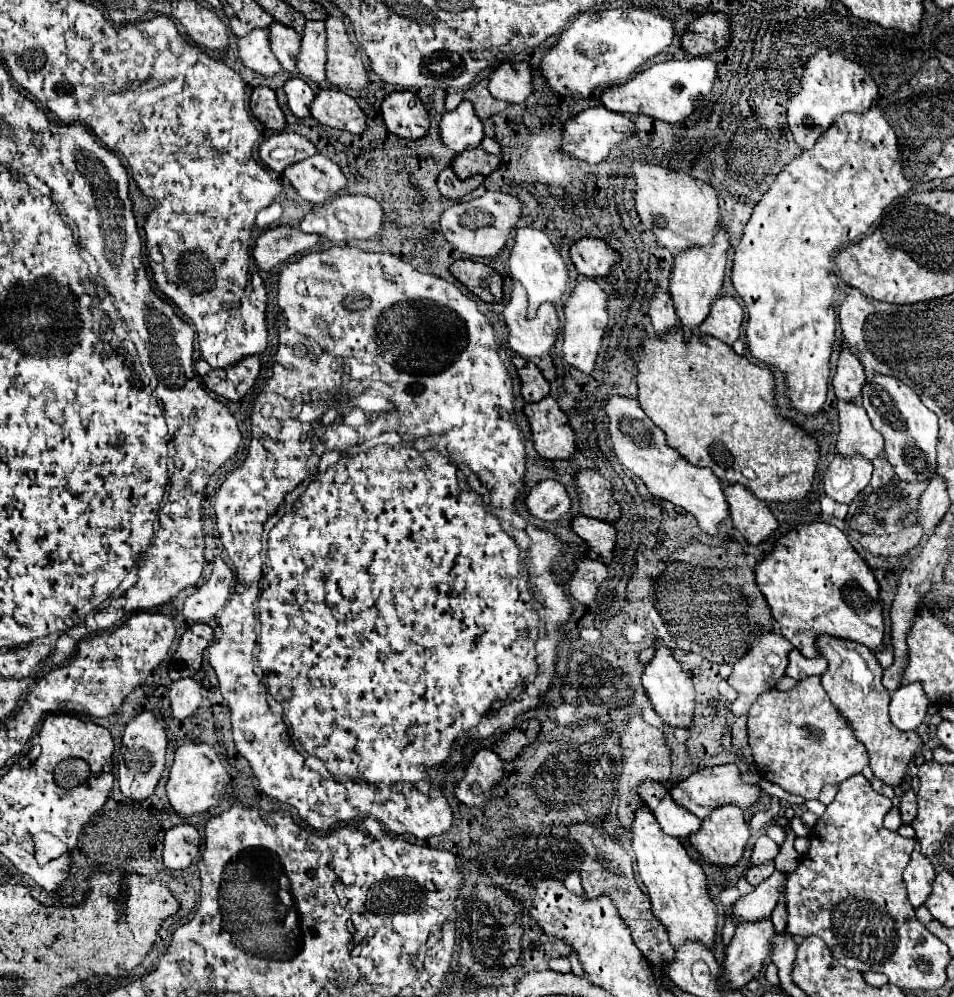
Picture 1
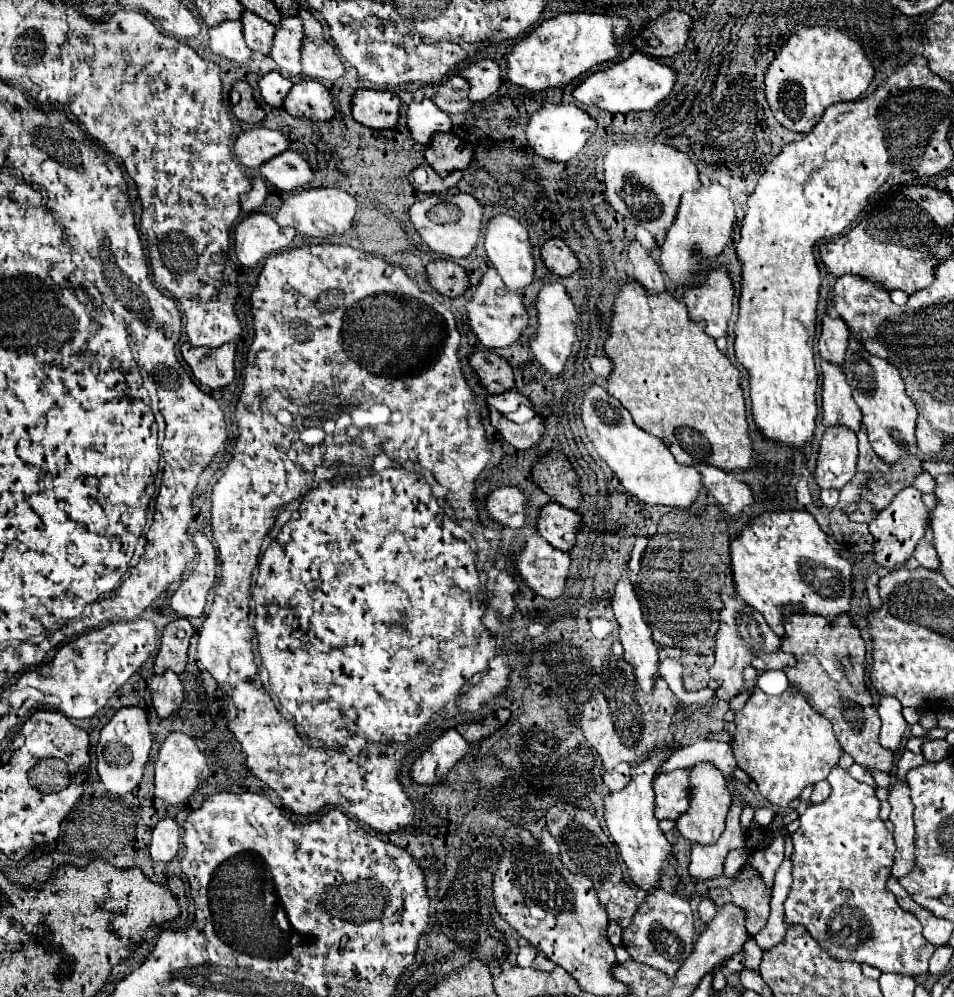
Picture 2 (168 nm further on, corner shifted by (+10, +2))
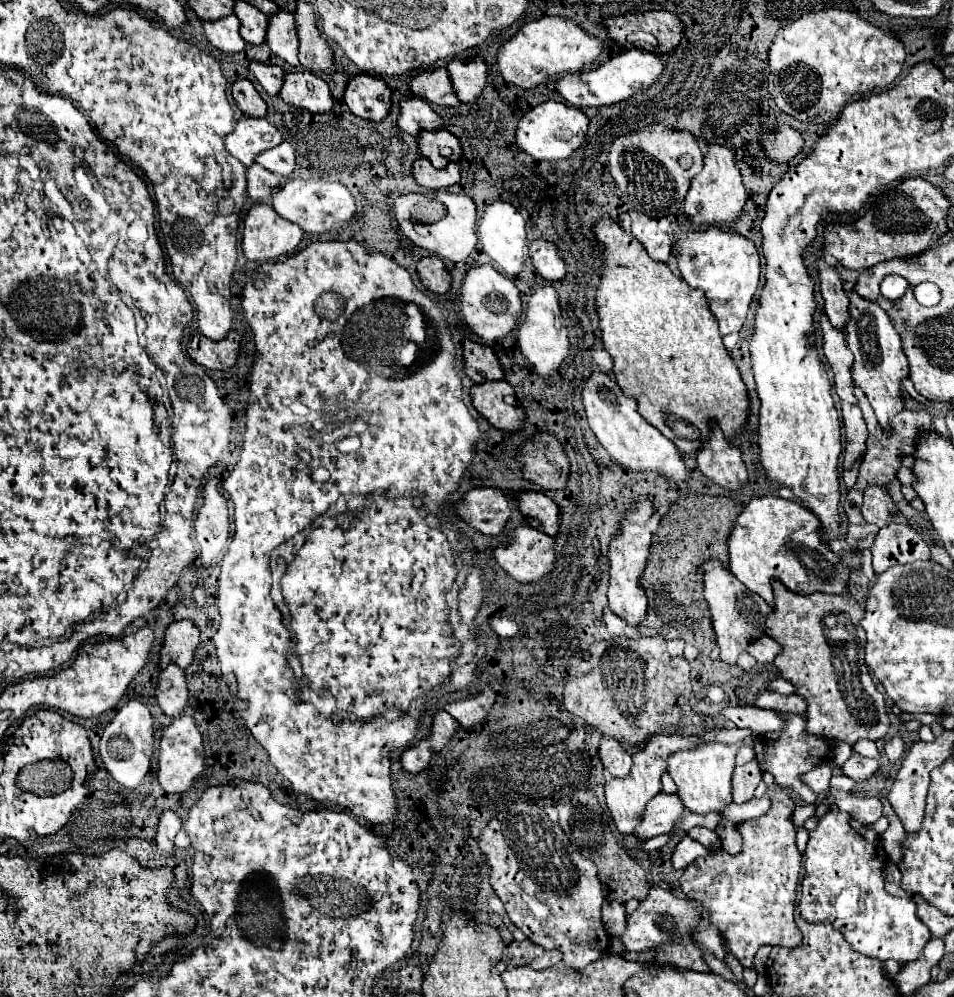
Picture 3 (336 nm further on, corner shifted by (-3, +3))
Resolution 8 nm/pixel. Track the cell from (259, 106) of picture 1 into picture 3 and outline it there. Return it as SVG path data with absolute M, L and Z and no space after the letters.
M236 80L232 84L232 98L236 106L242 110L242 114L256 118L266 116L266 102L260 98L258 90L250 80Z

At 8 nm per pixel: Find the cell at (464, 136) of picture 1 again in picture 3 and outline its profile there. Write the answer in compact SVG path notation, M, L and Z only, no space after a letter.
M410 98L410 100L400 100L400 116L396 120L396 126L406 134L416 136L422 130L440 128L440 122L438 114L430 108L426 100Z

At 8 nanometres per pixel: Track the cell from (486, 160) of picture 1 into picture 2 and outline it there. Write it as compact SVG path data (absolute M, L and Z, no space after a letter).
M455 133L437 135L437 139L433 139L429 149L425 151L425 159L441 177L449 175L455 169L467 169L473 157L475 147L469 141L457 137Z

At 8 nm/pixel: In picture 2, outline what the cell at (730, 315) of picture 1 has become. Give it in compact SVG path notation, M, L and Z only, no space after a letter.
M713 269L701 287L685 291L683 303L689 309L691 321L703 321L705 333L713 339L727 335L727 323L733 309L733 285L725 269Z

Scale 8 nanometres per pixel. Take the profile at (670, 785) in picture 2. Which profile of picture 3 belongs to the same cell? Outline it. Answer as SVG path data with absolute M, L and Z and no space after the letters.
M656 794L644 808L634 836L638 840L650 840L658 834L668 834L674 830L676 822L682 818L684 806L678 794Z

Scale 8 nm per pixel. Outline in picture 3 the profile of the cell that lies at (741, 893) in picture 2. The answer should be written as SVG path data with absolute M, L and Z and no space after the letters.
M772 786L766 796L770 798L770 810L754 820L746 820L736 824L736 830L742 836L742 850L738 854L728 854L724 848L710 848L706 856L696 858L690 866L682 870L680 888L686 898L700 902L708 914L710 922L718 928L718 934L724 942L724 948L742 964L745 969L753 968L754 954L764 944L780 944L786 948L796 948L802 944L802 932L794 924L794 900L796 900L796 884L802 868L802 854L796 848L796 828L792 822L794 800L788 790Z

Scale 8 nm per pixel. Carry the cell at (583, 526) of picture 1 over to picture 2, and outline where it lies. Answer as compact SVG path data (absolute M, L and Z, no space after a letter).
M549 503L541 509L539 517L539 533L543 539L547 539L555 549L561 549L569 553L575 547L577 533L581 531L583 517L575 511L569 511L567 507L561 507L559 503Z

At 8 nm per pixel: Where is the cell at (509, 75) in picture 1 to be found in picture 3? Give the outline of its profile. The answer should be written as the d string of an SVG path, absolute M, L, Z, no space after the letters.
M480 58L470 62L450 60L446 64L452 92L460 102L474 102L478 94L482 94L482 86L486 86L486 64Z

